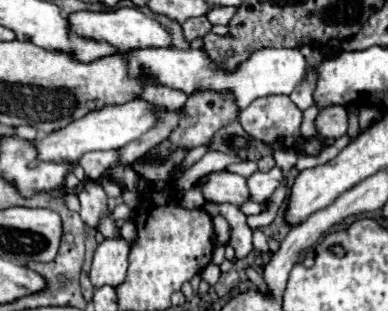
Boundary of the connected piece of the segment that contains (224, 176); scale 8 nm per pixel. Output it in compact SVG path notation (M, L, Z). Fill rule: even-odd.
M226 169L208 173L206 177L202 177L198 181L198 185L200 185L206 201L214 201L214 203L228 201L232 205L242 205L244 201L248 201L246 179L242 175L230 173Z

